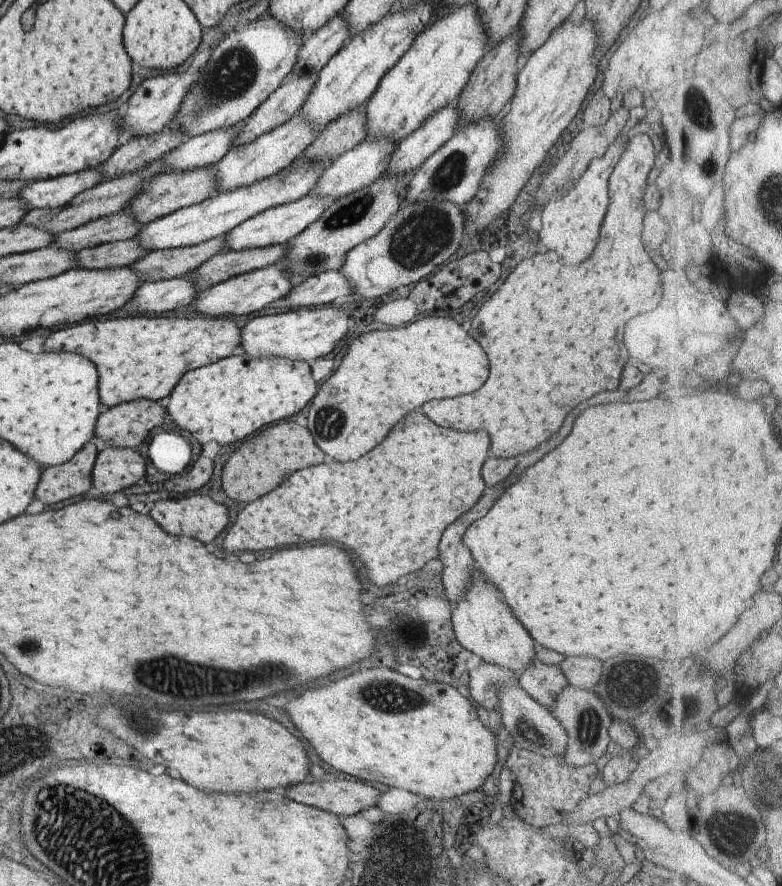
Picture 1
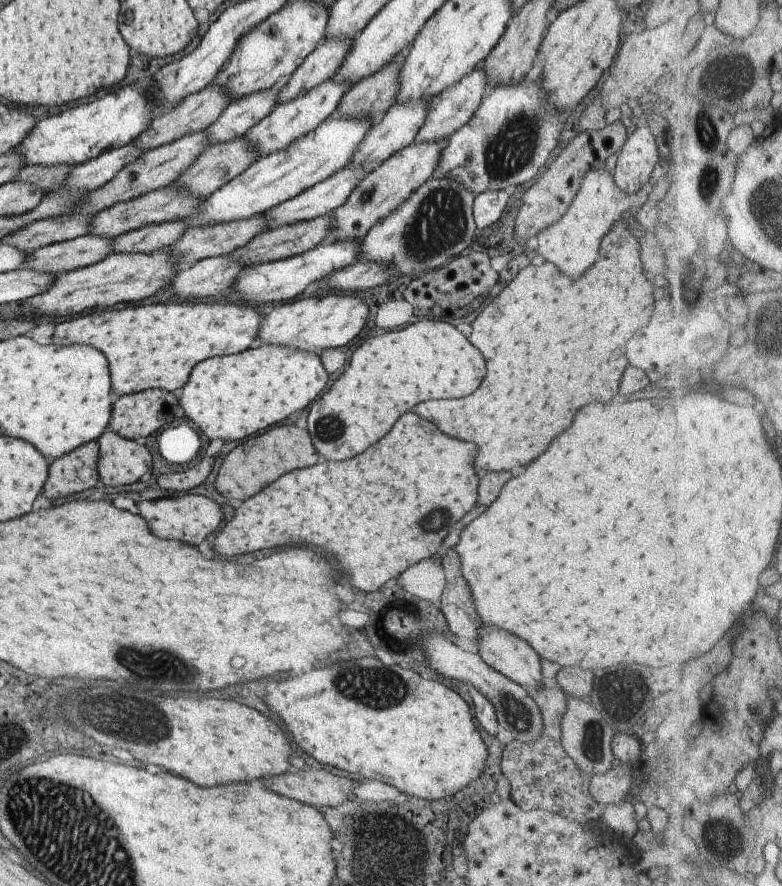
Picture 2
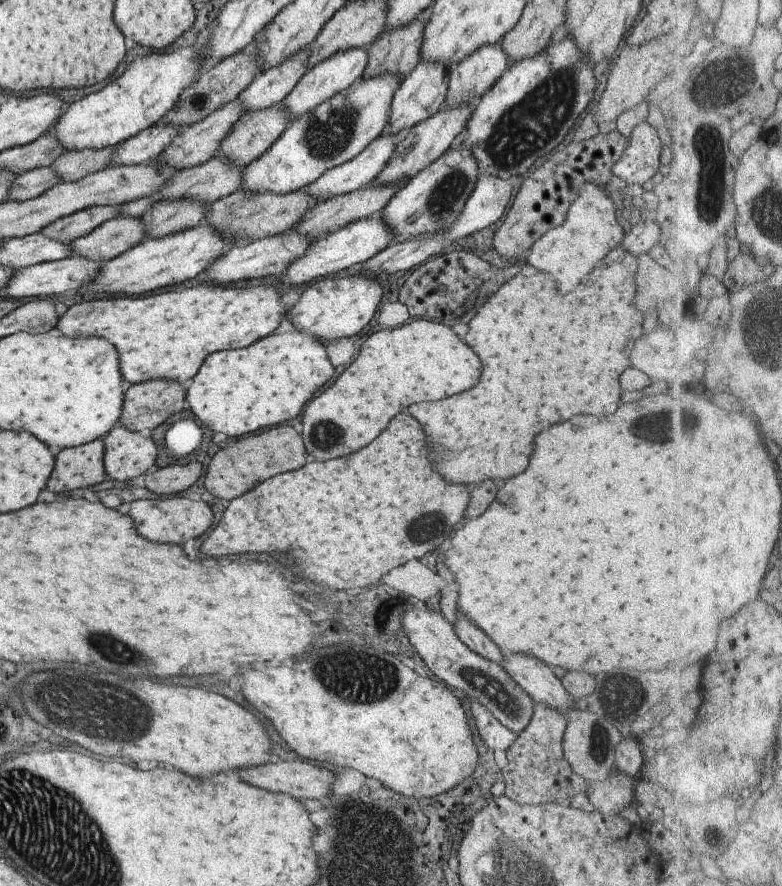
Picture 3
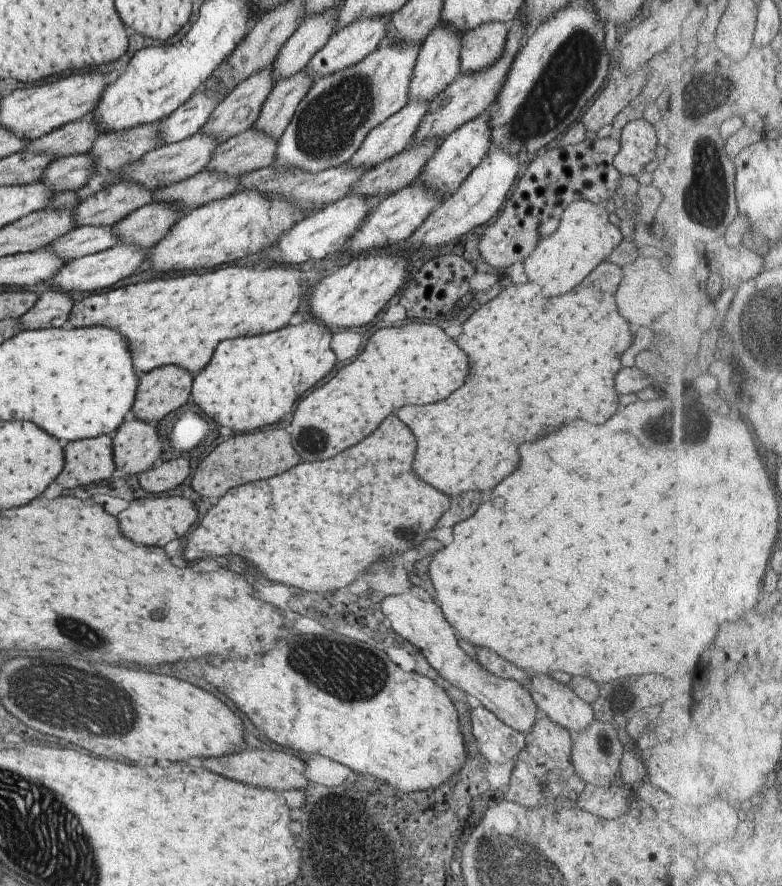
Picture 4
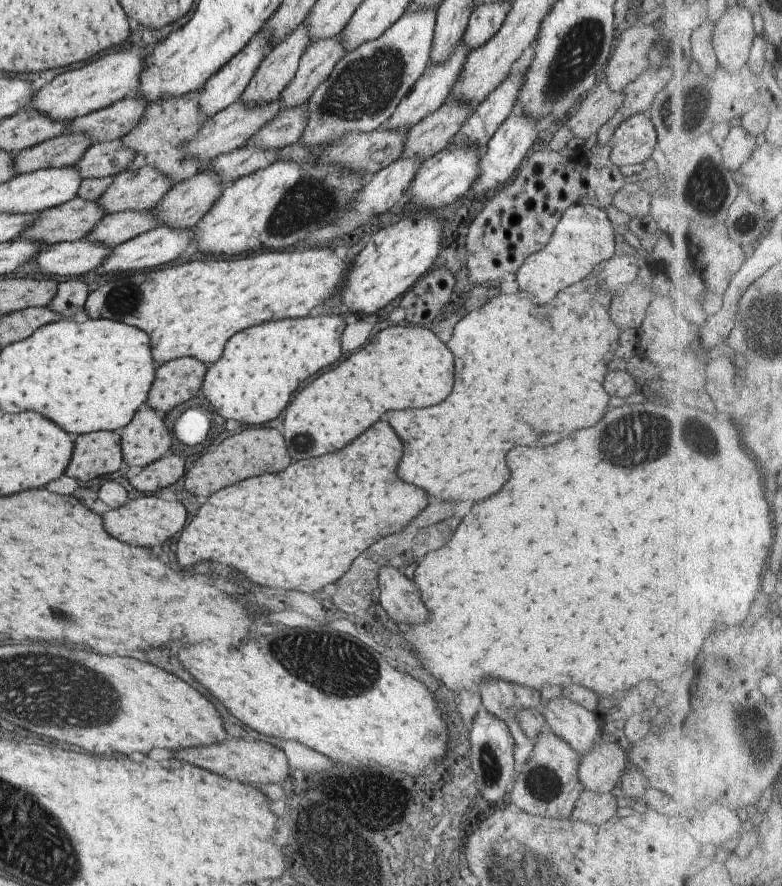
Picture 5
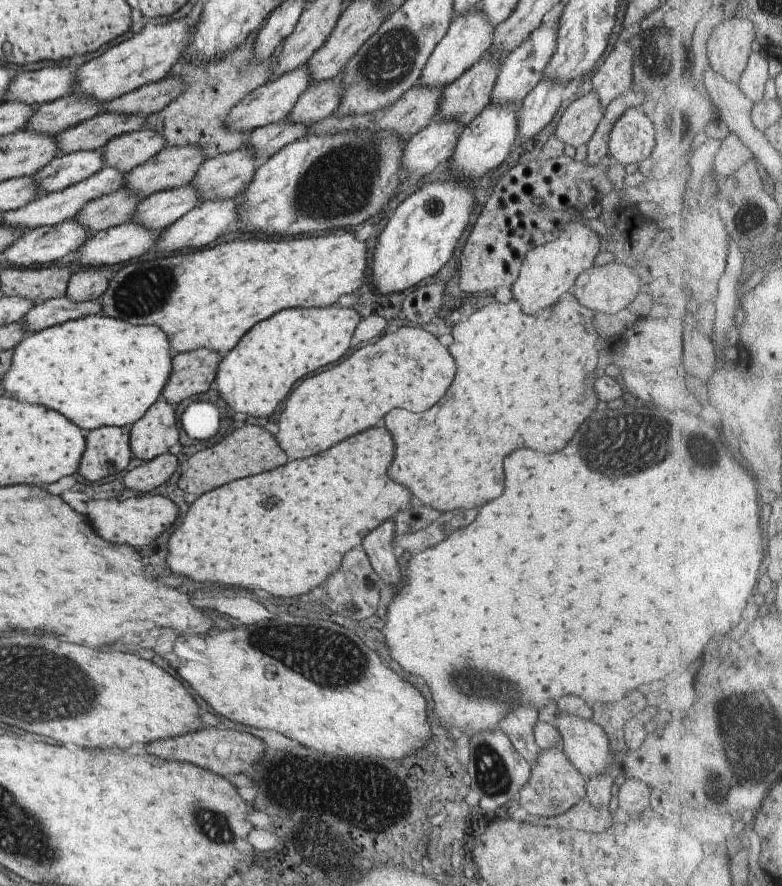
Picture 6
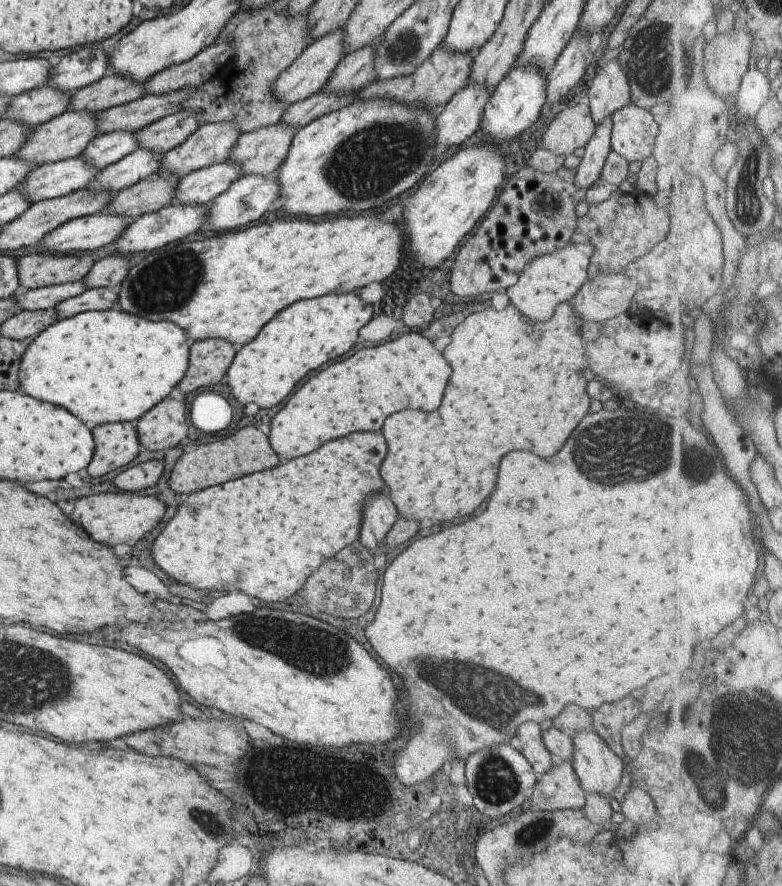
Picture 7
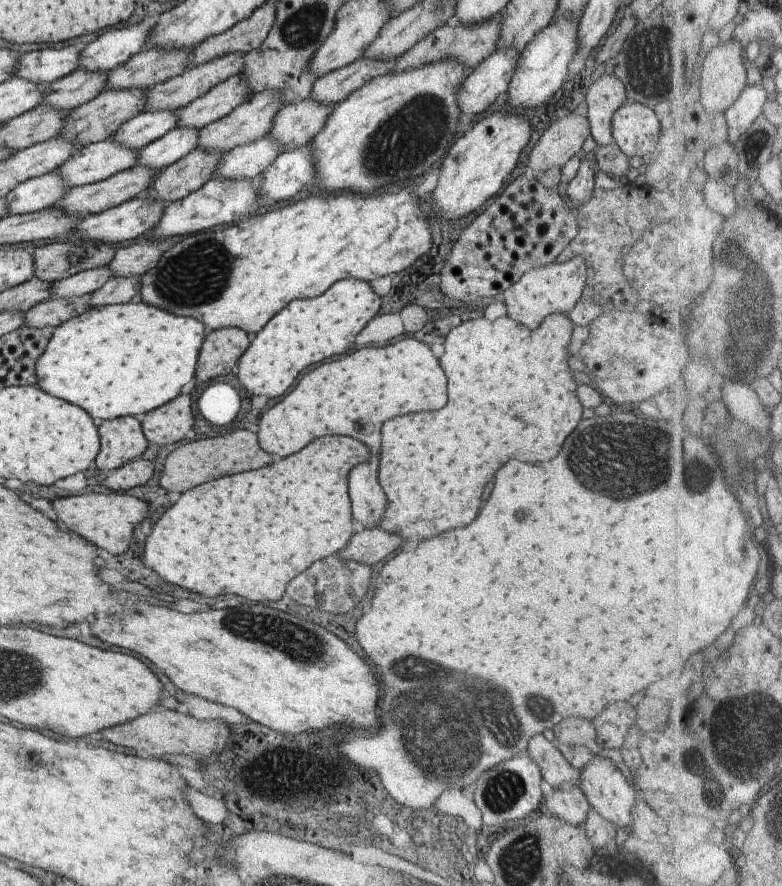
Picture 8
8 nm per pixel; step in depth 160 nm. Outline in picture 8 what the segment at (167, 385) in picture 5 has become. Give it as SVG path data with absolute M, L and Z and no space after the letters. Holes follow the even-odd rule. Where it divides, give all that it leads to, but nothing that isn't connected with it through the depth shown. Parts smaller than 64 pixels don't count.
M235 327L206 332L198 350L193 380L195 384L215 376L234 373L237 359L247 348L251 336Z

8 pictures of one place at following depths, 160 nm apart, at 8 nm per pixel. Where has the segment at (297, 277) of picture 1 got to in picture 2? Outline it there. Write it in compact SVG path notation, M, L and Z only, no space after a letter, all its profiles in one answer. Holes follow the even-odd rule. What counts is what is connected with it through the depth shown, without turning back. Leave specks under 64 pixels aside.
M445 141L434 143L411 143L395 155L385 159L370 173L361 178L341 206L335 207L330 213L330 233L323 244L335 241L355 241L362 239L373 225L386 215L391 214L409 194L417 190L427 179L436 174L435 168Z

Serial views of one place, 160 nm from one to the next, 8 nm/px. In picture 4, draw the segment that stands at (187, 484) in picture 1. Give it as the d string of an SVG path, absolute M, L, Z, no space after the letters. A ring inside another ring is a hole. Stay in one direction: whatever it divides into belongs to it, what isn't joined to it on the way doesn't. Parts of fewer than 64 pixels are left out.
M269 428L237 434L219 442L197 466L191 476L191 488L205 498L219 498L229 489L253 480L265 480L295 466L299 456L291 448L290 434L283 428ZM185 458L162 461L159 466L148 468L139 474L137 482L140 487L151 494L161 494L166 490L173 490L189 476L189 464Z

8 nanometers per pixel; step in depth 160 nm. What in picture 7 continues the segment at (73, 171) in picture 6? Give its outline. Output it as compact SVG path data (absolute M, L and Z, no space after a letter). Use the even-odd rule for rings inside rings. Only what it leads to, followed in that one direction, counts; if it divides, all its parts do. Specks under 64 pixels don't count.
M113 131L104 135L95 135L85 145L78 156L96 171L117 162L138 146L135 133Z

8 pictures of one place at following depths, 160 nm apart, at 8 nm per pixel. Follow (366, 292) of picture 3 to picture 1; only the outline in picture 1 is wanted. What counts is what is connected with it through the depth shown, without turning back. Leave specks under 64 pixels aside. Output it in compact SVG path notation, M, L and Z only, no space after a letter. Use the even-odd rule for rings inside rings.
M336 303L290 309L288 312L281 314L257 316L241 325L239 329L238 353L245 353L247 358L267 358L268 356L273 356L308 362L319 357L324 357L325 354L329 354L333 346L341 340L341 336L345 334L345 330L347 330L347 316L345 316L345 312L339 310L339 306L337 306Z

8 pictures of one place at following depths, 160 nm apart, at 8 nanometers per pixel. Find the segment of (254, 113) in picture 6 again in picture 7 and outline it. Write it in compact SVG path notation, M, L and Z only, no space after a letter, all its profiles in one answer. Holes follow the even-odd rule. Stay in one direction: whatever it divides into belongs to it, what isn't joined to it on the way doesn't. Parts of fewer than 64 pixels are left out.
M338 27L333 32L323 35L320 39L307 45L297 58L279 73L279 76L271 83L270 93L275 101L289 106L290 104L302 101L320 90L329 75L335 68L335 65L345 54L342 48L342 27Z

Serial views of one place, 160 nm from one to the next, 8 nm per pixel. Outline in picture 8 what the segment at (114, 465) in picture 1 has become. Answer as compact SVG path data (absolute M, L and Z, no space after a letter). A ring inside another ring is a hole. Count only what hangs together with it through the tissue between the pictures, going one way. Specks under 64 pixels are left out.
M179 393L175 398L139 417L141 430L150 444L173 444L190 436L193 426L189 395Z

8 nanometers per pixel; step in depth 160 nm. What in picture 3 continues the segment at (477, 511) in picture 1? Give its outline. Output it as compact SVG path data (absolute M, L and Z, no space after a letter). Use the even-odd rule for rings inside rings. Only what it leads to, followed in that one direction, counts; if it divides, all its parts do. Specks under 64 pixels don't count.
M455 611L455 622L451 625L457 638L471 652L477 653L479 656L500 664L502 661L502 652L500 648L480 629L470 618L461 611Z

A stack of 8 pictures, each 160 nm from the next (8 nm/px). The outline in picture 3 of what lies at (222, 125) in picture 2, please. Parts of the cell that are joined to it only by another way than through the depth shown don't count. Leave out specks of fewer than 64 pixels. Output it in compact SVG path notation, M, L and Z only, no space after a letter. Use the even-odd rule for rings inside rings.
M308 47L273 68L259 72L238 94L243 113L260 111L281 102L307 70Z

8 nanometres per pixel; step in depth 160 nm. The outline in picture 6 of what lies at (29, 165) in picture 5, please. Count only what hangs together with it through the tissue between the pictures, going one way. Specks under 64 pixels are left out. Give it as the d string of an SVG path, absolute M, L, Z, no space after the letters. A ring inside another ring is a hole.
M97 114L79 124L59 131L54 136L61 155L77 151L99 150L109 139L121 133L139 131L145 117L135 115Z

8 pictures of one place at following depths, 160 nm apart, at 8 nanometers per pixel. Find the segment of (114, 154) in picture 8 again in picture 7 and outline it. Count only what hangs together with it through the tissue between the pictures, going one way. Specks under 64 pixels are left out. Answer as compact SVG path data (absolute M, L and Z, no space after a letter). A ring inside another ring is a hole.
M77 156L31 169L12 190L33 204L85 189L98 172Z

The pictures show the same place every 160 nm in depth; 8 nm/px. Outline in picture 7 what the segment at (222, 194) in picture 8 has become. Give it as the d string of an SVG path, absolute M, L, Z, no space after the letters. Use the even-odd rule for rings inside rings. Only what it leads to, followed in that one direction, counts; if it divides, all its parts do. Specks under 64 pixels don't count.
M169 204L161 207L159 210L139 215L135 219L128 222L123 227L120 235L114 238L113 246L115 254L127 257L127 254L135 254L135 252L153 252L161 249L165 244L171 244L175 240L181 240L188 234L193 234L199 228L203 228L206 218L204 212L208 205L179 205Z

